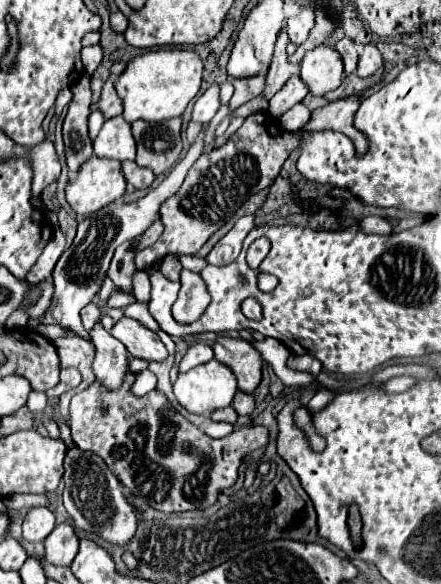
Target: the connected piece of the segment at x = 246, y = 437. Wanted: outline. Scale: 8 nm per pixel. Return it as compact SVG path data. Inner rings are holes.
M127 372L117 390L109 390L95 380L87 390L73 396L69 408L73 442L77 448L101 456L121 484L155 510L171 514L209 508L215 504L219 492L237 480L243 456L267 444L267 428L249 426L233 430L227 440L209 438L175 412L159 390L135 396L131 392L133 378L135 374ZM223 448L227 448L227 464Z

